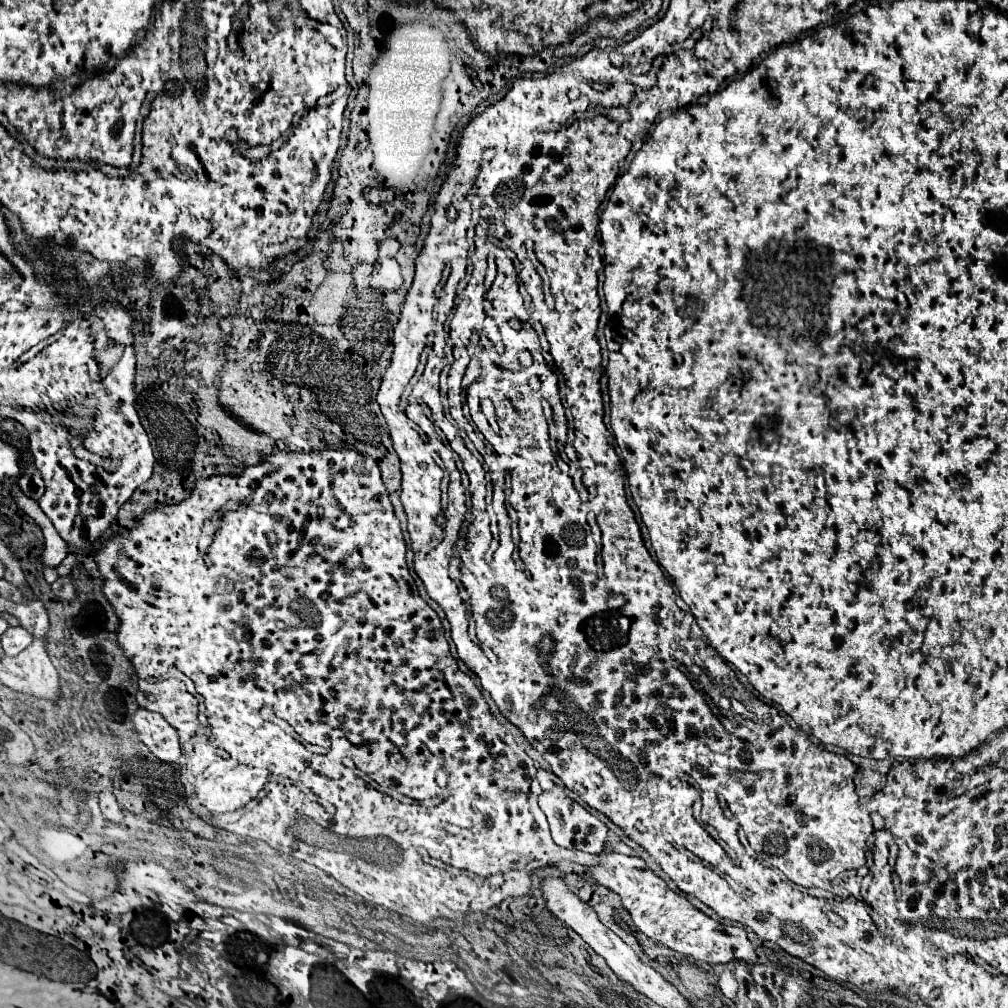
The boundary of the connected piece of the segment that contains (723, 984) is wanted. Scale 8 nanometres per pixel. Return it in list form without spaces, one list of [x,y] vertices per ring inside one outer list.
[[[724,970],[724,972],[720,974],[718,984],[720,984],[722,994],[724,994],[726,998],[732,998],[732,1000],[734,1000],[734,994],[736,994],[736,990],[738,990],[738,982],[736,982],[736,978],[734,978],[734,974],[732,974],[730,970]]]

